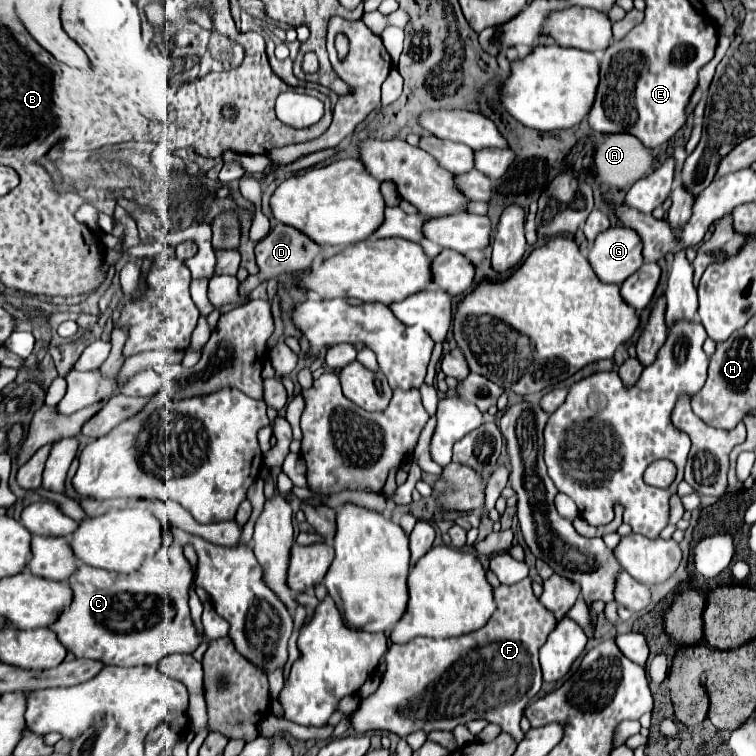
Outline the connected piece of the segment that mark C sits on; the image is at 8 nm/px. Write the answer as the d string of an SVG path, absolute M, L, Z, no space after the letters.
M164 545L134 573L110 573L80 563L76 571L66 579L68 587L72 589L72 603L50 625L50 629L58 635L64 647L74 653L74 657L96 659L104 665L156 665L162 657L172 653L194 653L204 637L198 633L188 609L188 587L192 583L192 577L192 567L184 557L182 547L178 545Z

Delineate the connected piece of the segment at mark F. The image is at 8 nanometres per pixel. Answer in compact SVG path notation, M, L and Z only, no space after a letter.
M526 577L516 585L500 585L494 587L494 603L496 611L488 619L488 623L472 631L470 635L452 637L452 639L430 639L430 637L414 637L404 645L390 645L386 651L386 671L378 689L362 697L358 707L350 713L350 725L356 733L366 733L374 729L392 731L398 737L406 737L418 729L430 733L434 729L452 731L456 725L472 719L486 719L488 723L500 725L502 731L514 735L518 744L524 733L520 728L520 717L524 713L526 703L540 691L542 673L538 663L538 649L544 645L548 633L554 629L556 619L550 611L546 611L538 597L532 593L532 581Z

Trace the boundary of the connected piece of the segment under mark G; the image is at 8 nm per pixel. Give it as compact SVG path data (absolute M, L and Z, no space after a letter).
M610 227L588 249L588 261L602 283L620 285L642 267L642 241L630 227Z

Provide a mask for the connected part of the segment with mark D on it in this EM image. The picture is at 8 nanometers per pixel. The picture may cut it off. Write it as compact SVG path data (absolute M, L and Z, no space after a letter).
M278 223L254 249L260 281L282 273L298 273L312 267L320 247L294 227Z

